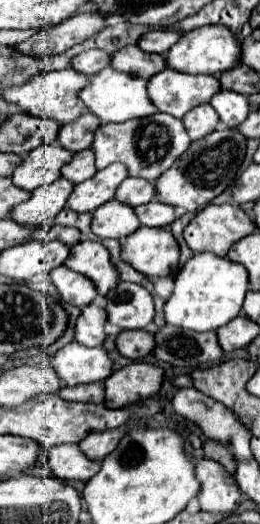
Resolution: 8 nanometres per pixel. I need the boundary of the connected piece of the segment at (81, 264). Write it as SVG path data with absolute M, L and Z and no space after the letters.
M81 240L71 248L65 266L91 278L103 296L107 296L107 290L113 290L119 282L119 272L111 262L111 254L101 242Z

